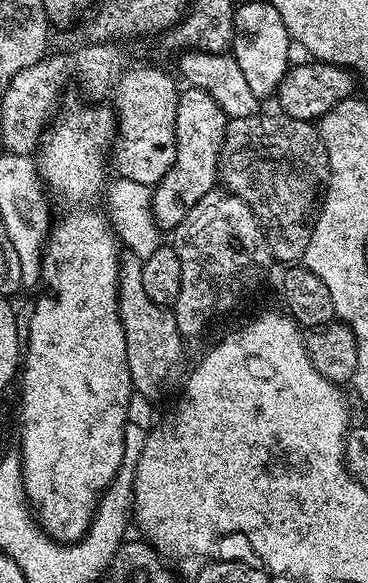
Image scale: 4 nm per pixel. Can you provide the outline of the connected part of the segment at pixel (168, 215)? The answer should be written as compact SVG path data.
M184 88L179 94L177 103L177 123L175 124L175 161L169 167L169 171L160 179L158 185L154 186L151 195L151 210L155 216L155 223L163 231L174 231L179 226L181 219L185 219L187 210L201 199L211 189L216 188L219 175L219 152L225 139L227 122L229 118L223 114L221 107L205 91Z

